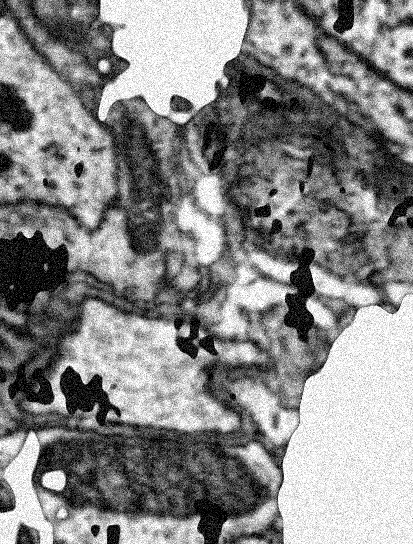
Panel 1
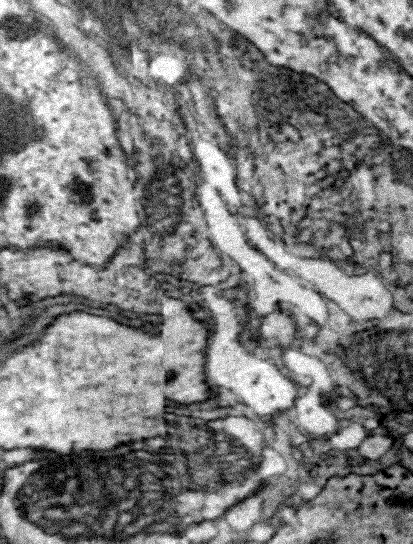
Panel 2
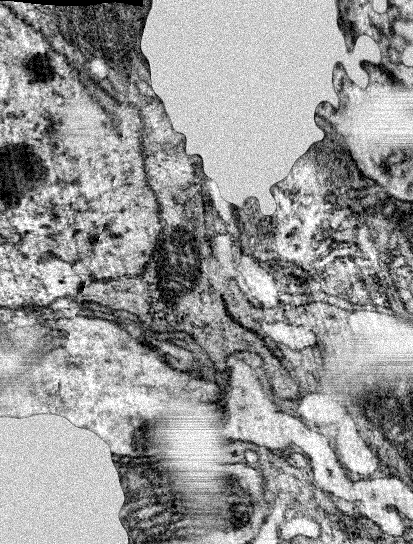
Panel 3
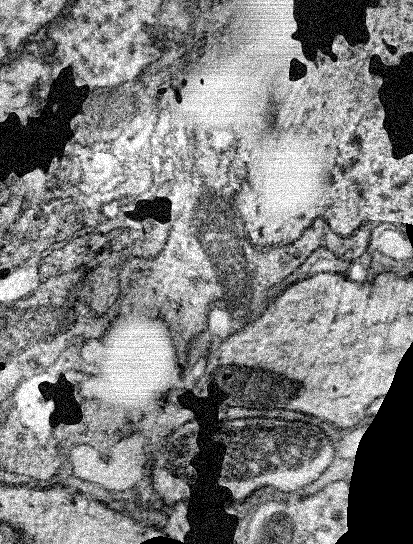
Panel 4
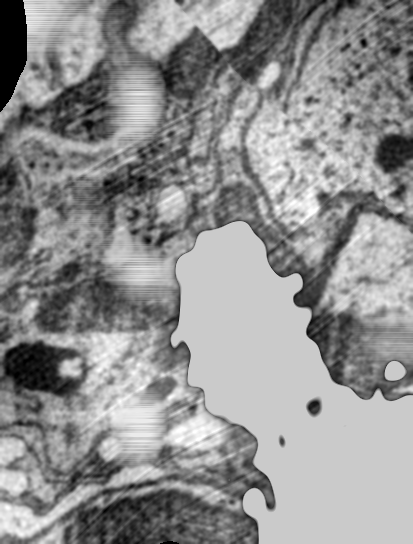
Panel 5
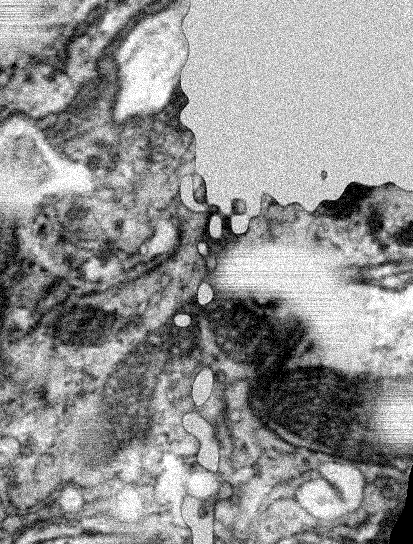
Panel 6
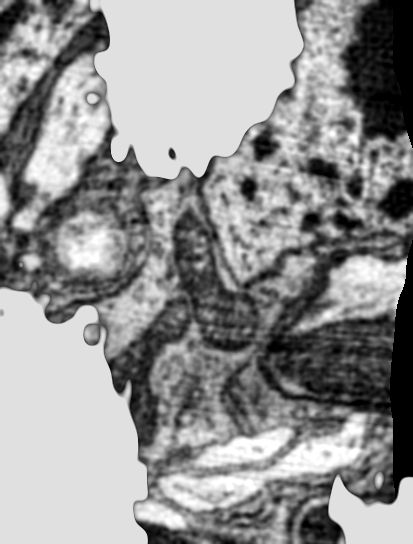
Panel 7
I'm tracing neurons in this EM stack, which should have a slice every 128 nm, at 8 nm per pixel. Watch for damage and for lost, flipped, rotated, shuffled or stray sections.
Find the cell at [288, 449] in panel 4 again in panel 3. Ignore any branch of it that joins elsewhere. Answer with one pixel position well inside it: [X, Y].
[137, 520]

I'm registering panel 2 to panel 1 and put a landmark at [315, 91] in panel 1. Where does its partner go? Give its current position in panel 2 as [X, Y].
[317, 73]

